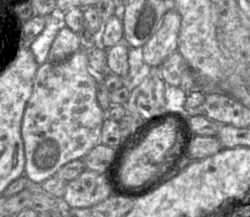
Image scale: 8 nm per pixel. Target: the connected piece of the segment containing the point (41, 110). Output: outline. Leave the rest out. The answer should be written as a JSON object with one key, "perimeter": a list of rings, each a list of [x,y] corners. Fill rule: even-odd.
{"perimeter":[[[80,48],[65,61],[47,61],[36,71],[21,126],[25,151],[24,175],[30,183],[42,184],[66,163],[82,159],[100,143],[106,112],[97,101],[99,76],[89,66],[89,51]]]}

